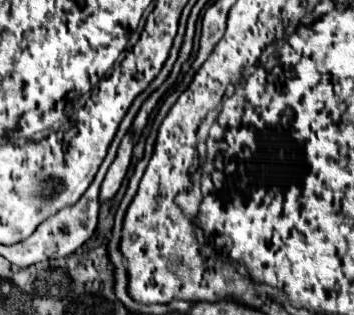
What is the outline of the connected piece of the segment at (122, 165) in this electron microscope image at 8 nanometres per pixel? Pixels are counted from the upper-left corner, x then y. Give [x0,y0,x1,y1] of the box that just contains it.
[101,134,135,202]

